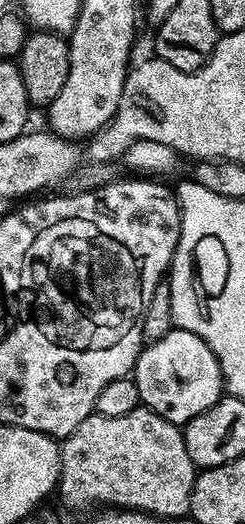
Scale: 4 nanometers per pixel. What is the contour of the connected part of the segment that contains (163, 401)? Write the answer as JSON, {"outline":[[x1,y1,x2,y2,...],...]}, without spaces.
{"outline":[[176,327,163,335,163,339,150,341,142,348,131,376,139,387,141,405,178,427,185,426,195,415,220,401,225,387,211,347,207,347,199,335]]}

